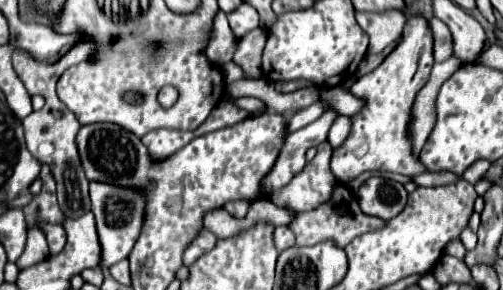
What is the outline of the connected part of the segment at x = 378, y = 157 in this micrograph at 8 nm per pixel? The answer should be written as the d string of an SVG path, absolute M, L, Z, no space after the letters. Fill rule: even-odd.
M411 16L401 34L399 46L385 58L385 62L351 84L351 94L361 98L365 104L355 116L351 116L351 132L347 140L339 148L333 148L331 170L339 182L347 184L367 170L397 172L403 176L427 172L421 160L413 156L409 124L415 96L427 84L433 68L431 40L433 38L427 20Z

